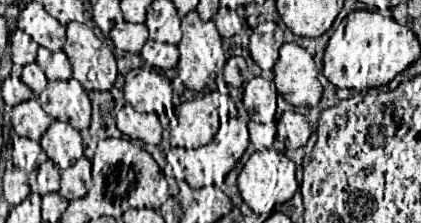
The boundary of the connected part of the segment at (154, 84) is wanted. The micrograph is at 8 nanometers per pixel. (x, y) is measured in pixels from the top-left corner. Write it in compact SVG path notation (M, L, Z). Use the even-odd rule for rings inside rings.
M140 67L126 75L124 99L140 113L162 113L172 99L172 87L156 69Z

